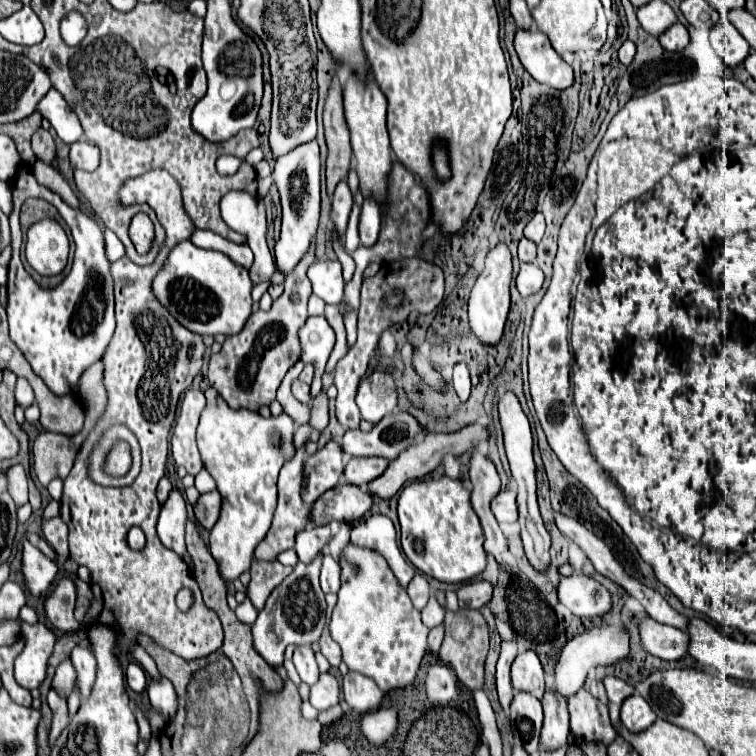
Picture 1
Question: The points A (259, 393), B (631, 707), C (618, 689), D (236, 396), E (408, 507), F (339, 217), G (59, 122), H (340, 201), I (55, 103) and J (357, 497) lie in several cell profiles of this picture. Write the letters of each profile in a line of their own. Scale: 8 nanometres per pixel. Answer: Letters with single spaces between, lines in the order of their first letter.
A D
B
C
E
F H
G I
J

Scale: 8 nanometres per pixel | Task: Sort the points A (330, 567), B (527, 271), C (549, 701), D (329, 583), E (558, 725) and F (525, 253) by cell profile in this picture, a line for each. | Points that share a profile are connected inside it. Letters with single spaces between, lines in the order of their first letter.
A D
B
C E
F

